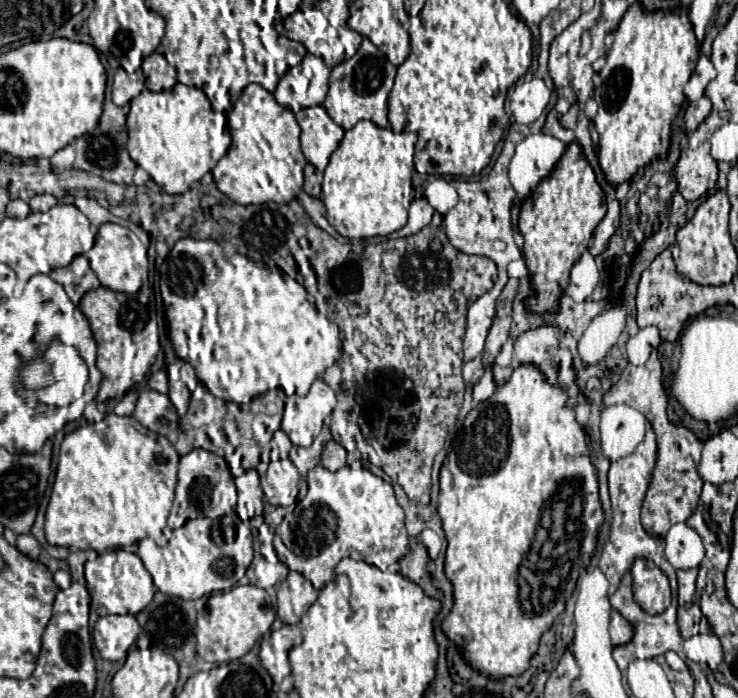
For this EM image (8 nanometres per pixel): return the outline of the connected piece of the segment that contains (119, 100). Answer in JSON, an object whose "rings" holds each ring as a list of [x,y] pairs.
{"rings":[[[118,68],[113,78],[112,101],[116,106],[124,106],[134,96],[138,96],[142,92],[142,88],[144,88],[142,82],[132,82],[128,78],[128,74],[124,72],[124,68]]]}

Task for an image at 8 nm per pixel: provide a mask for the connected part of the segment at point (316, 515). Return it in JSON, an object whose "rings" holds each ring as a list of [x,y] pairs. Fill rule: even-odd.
{"rings":[[[324,466],[312,468],[308,472],[306,498],[282,520],[278,534],[284,546],[296,556],[306,560],[316,558],[322,564],[318,570],[312,570],[310,578],[306,578],[316,590],[332,580],[336,564],[346,556],[386,570],[410,550],[404,510],[396,502],[392,486],[370,470],[352,470],[348,466],[336,472],[330,472]]]}

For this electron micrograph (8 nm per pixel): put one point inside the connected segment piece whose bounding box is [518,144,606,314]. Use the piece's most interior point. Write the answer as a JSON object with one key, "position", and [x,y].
{"position":[557,220]}

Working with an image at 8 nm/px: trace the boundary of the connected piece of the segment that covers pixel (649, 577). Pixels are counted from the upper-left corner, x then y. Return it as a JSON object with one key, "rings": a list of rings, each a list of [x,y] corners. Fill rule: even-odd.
{"rings":[[[638,558],[630,572],[638,606],[650,616],[662,614],[670,606],[670,586],[666,574],[646,558]]]}

